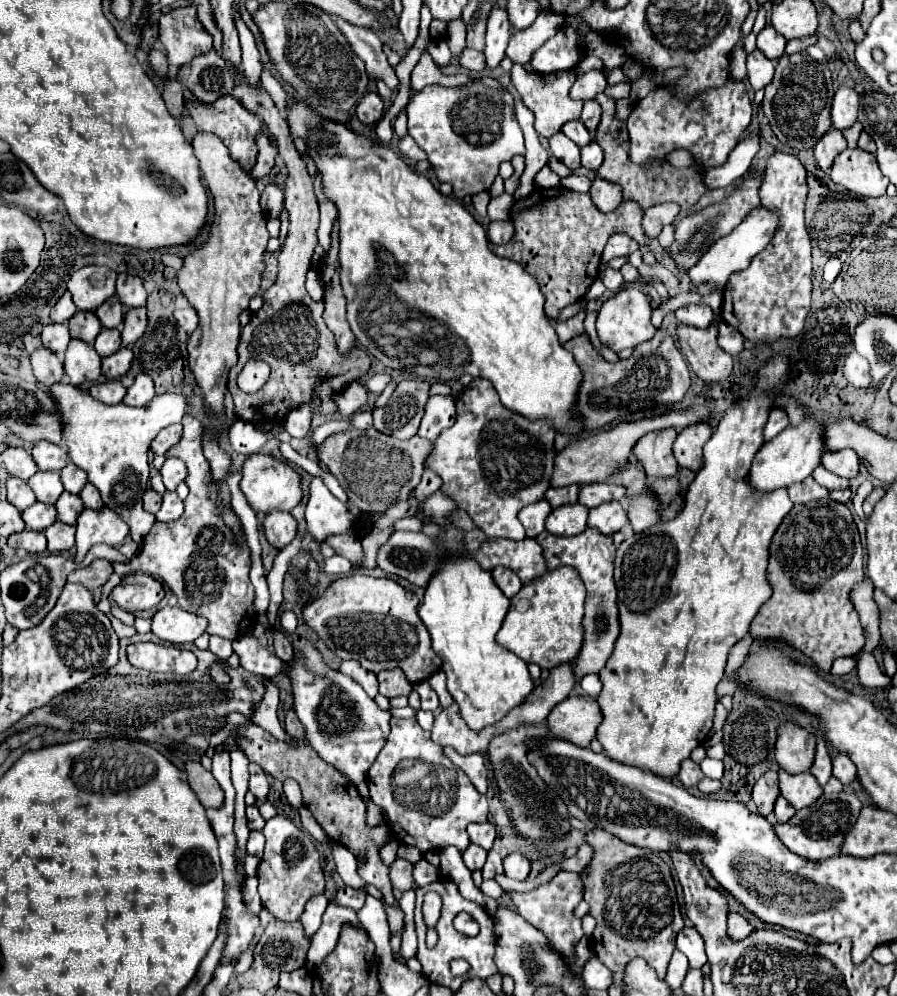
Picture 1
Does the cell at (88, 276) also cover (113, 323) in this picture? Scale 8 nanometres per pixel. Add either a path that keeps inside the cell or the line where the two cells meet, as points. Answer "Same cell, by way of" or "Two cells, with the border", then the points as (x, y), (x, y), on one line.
Two cells, with the border (95, 312), (98, 308), (100, 308), (101, 305), (103, 305), (103, 303), (105, 303), (105, 301), (109, 300), (109, 297), (115, 295)

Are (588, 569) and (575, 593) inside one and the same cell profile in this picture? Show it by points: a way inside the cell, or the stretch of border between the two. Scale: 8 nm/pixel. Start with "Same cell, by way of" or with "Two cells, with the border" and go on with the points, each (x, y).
Two cells, with the border (548, 570), (552, 571), (562, 566), (574, 567), (577, 569), (578, 576), (581, 576), (586, 587), (586, 604), (582, 620), (583, 642), (581, 648)

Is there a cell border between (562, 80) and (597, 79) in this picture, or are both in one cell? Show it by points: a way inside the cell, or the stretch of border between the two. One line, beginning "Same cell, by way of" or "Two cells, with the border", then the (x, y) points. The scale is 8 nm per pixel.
Two cells, with the border (577, 76), (577, 80), (575, 81), (575, 83), (573, 83), (572, 89), (570, 90), (570, 96), (574, 100), (581, 100), (584, 102)

